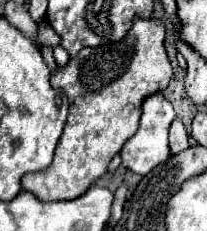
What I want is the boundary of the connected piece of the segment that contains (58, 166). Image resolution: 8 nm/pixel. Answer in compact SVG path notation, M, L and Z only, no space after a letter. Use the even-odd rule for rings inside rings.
M135 18L127 38L115 46L83 48L65 66L55 66L51 84L69 98L69 118L63 128L55 158L47 170L27 174L21 186L39 200L73 200L95 184L107 172L107 166L123 144L135 134L141 116L141 104L151 94L167 88L173 66L165 52L165 24L155 18Z

